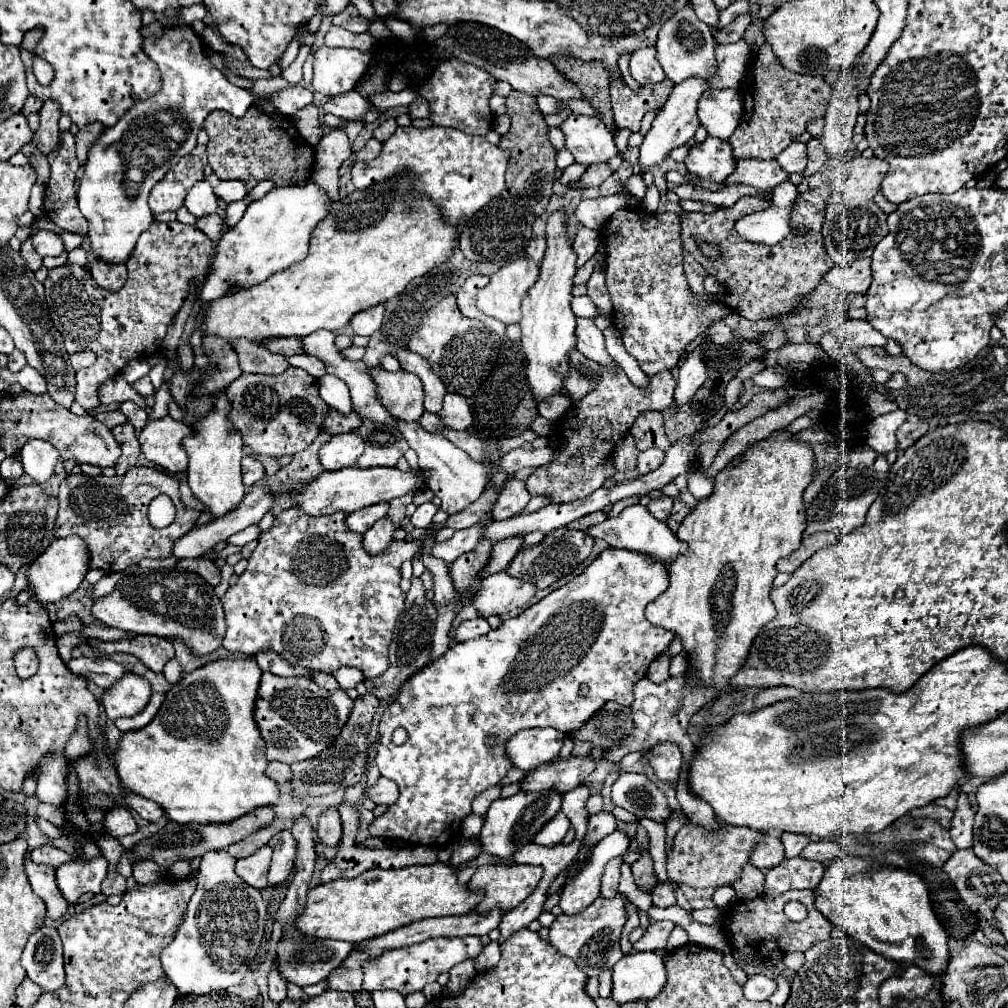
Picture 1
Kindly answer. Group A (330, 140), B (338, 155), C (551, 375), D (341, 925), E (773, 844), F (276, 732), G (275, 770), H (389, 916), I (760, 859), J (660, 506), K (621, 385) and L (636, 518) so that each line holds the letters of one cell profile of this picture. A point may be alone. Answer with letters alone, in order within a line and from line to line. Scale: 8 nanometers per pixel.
A B
C
D H
E I
F
G
J
K
L

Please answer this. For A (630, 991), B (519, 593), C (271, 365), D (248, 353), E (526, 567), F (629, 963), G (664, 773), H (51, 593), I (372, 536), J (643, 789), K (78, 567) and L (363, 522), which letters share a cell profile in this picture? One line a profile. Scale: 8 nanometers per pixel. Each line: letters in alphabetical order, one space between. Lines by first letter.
A F
B
C D
E
G
H K
I
J
L

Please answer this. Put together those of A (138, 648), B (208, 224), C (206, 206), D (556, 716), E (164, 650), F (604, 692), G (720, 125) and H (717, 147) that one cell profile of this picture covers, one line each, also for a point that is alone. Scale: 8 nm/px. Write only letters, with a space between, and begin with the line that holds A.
A E
B
C
D F
G
H

